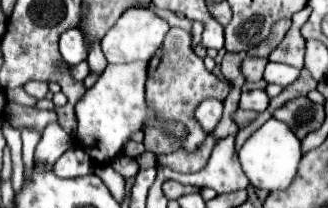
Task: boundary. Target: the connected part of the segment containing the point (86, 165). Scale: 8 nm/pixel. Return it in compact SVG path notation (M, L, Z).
M75 147L75 149L67 149L55 161L53 173L59 177L83 177L83 175L93 173L93 169L95 169L95 165L89 159L89 155L81 147Z

